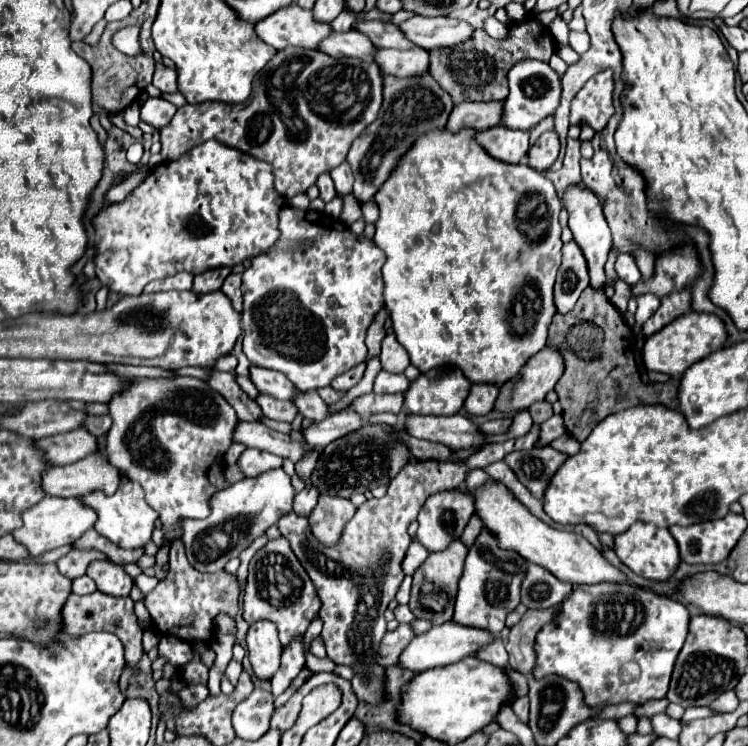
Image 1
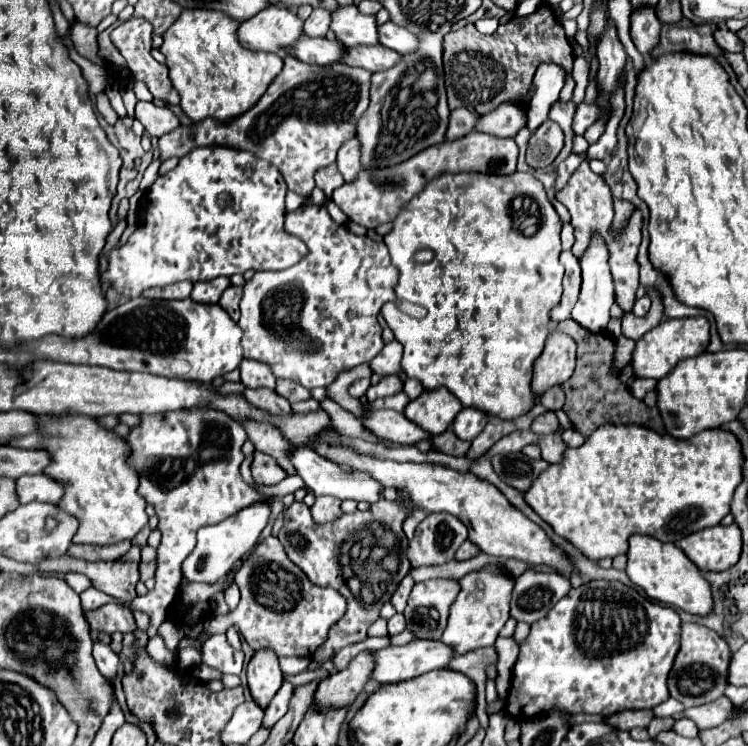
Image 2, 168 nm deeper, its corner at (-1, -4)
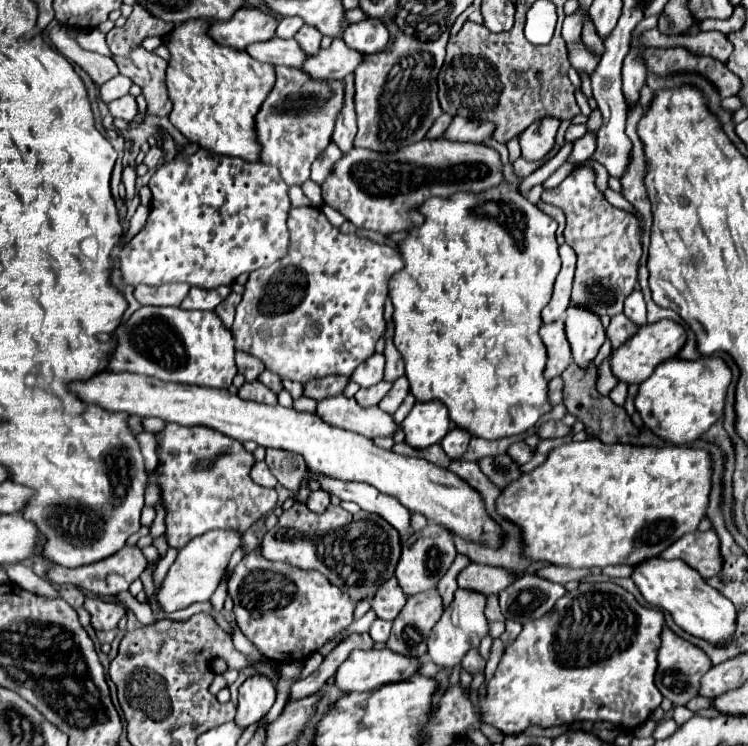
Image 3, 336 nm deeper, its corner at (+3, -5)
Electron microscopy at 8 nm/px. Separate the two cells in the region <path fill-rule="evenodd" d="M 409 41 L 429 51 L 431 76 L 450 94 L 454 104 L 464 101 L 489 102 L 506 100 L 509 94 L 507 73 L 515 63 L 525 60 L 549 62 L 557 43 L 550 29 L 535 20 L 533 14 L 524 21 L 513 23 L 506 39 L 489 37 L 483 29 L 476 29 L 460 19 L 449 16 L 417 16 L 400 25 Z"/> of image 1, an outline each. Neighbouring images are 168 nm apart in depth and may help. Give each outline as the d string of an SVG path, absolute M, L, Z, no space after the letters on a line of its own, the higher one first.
M533 14L524 21L513 23L506 39L489 37L483 29L476 29L469 41L447 48L429 51L431 76L450 94L454 104L464 101L489 102L506 100L509 94L507 73L515 63L525 60L549 62L556 52L557 43L550 29L535 20Z
M449 16L412 17L400 29L409 41L426 51L460 45L469 41L475 32L470 23Z

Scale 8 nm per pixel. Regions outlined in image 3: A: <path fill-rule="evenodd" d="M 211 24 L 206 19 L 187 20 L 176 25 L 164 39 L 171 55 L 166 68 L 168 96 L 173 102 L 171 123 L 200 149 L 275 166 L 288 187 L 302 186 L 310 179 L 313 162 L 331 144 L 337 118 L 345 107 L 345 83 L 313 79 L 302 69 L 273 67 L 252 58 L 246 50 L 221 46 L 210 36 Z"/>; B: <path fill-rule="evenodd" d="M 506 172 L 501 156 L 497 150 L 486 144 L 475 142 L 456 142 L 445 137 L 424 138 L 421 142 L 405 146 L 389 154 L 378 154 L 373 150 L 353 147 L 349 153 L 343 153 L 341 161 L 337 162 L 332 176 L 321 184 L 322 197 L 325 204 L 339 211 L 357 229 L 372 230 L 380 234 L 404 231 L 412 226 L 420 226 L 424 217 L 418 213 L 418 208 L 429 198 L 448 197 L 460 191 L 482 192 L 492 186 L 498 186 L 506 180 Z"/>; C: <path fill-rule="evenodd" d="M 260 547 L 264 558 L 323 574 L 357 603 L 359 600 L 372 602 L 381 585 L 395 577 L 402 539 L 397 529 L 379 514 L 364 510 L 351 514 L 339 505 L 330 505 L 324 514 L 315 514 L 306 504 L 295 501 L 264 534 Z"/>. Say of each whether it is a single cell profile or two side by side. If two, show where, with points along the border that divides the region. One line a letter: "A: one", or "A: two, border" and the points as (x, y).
A: two, border (275, 67), (275, 80), (272, 88), (253, 117), (254, 132), (259, 145), (259, 160)
B: one
C: one

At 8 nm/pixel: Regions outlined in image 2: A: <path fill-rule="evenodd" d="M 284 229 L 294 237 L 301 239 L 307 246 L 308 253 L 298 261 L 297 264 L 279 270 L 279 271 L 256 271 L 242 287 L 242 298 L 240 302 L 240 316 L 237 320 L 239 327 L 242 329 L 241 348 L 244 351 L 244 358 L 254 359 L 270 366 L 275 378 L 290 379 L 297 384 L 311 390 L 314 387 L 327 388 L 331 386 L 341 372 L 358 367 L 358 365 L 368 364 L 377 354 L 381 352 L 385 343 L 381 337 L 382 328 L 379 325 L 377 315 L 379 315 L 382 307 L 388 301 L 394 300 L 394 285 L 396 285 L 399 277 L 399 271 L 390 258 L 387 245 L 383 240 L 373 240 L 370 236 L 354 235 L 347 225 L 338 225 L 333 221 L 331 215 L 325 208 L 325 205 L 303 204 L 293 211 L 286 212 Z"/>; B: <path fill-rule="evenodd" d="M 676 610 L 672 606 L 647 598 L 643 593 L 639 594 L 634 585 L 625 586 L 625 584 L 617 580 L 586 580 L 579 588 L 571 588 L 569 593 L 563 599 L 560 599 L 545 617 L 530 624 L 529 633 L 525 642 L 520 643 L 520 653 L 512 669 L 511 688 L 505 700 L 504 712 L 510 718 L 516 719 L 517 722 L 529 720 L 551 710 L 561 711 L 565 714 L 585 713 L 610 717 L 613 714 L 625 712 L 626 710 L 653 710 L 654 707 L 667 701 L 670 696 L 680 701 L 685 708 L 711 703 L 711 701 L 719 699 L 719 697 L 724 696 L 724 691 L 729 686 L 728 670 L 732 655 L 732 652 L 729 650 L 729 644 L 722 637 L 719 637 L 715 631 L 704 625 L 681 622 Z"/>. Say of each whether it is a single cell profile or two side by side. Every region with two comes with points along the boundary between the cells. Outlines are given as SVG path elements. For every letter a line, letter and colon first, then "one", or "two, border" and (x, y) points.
A: one
B: two, border (682, 622), (679, 631), (679, 645), (666, 678), (666, 687), (670, 695)

